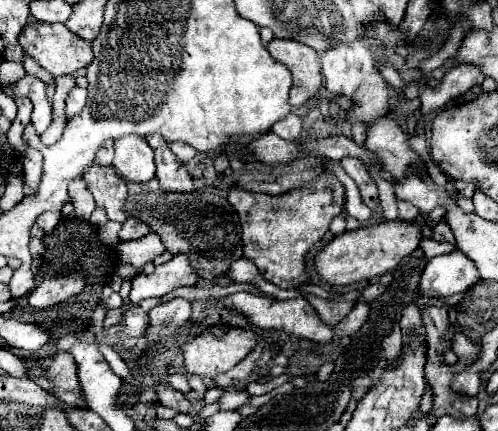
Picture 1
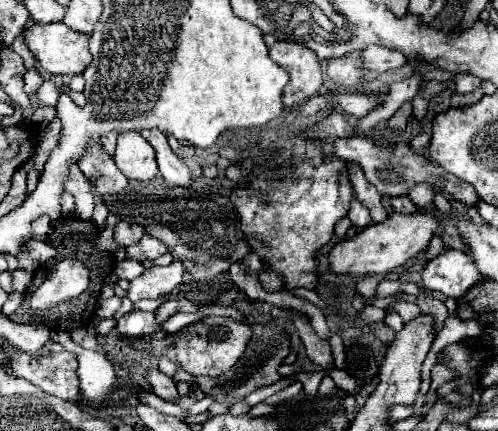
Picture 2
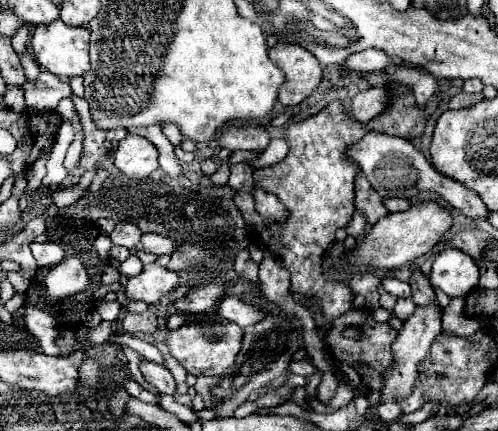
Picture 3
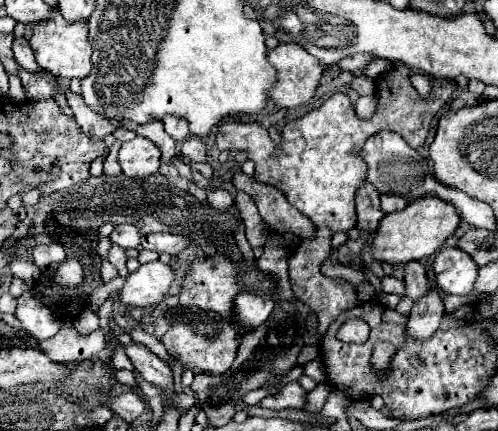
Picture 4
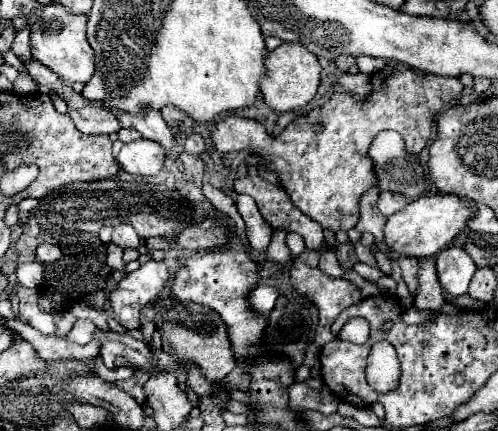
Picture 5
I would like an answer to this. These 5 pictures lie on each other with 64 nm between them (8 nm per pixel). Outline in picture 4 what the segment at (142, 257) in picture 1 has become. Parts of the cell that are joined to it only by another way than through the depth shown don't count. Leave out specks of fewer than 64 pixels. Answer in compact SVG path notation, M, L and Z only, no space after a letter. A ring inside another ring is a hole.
M148 234L142 236L142 248L152 250L152 252L168 252L168 254L178 254L184 248L192 244L192 238L188 236L172 236L172 234Z

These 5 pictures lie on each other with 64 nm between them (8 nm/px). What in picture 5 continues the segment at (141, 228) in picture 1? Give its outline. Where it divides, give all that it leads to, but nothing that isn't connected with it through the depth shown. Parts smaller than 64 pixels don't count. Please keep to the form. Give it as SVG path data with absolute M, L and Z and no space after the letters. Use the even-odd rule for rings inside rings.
M120 224L120 226L114 226L112 244L118 244L122 248L138 248L142 244L142 240L130 224Z

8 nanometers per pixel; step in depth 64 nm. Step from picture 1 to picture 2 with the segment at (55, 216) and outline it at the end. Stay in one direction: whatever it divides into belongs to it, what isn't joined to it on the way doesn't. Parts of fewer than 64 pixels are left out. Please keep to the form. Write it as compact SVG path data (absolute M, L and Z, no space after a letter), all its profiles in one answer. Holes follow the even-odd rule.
M40 216L40 218L36 218L36 220L32 222L32 232L30 232L28 238L44 236L44 234L48 234L48 230L50 230L50 218L48 218L48 216Z

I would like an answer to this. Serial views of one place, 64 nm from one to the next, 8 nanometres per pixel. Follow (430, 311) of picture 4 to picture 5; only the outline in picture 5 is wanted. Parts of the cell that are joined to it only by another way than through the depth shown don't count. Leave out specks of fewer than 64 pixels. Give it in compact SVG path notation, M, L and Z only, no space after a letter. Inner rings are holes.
M430 258L420 260L420 288L414 296L414 306L418 308L440 308L444 304L442 288L436 276L436 262Z

